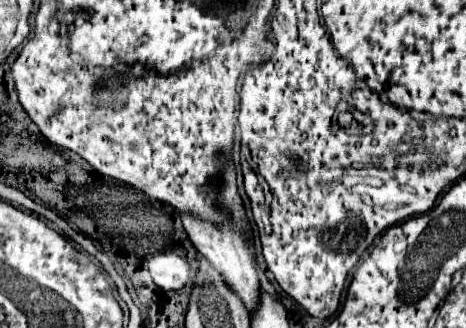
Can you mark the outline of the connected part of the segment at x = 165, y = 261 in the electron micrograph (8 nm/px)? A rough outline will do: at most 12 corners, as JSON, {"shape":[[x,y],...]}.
{"shape":[[176,254],[148,260],[154,284],[180,290],[190,266]]}

